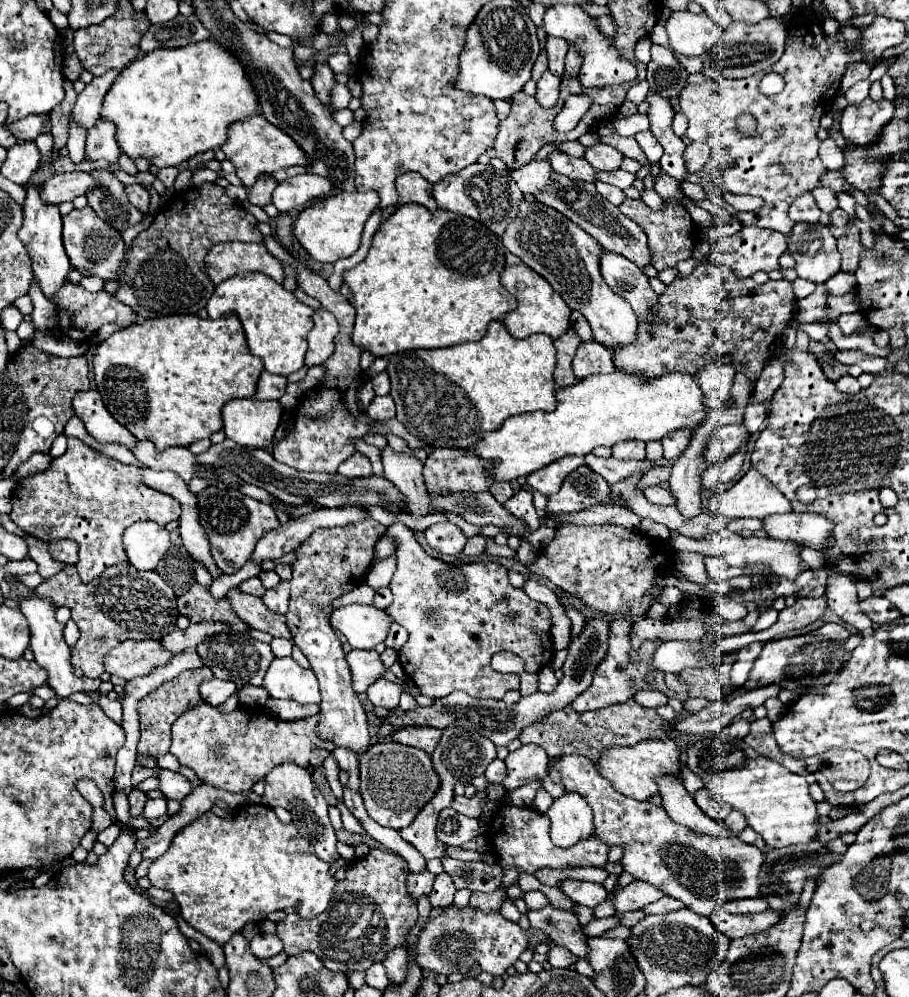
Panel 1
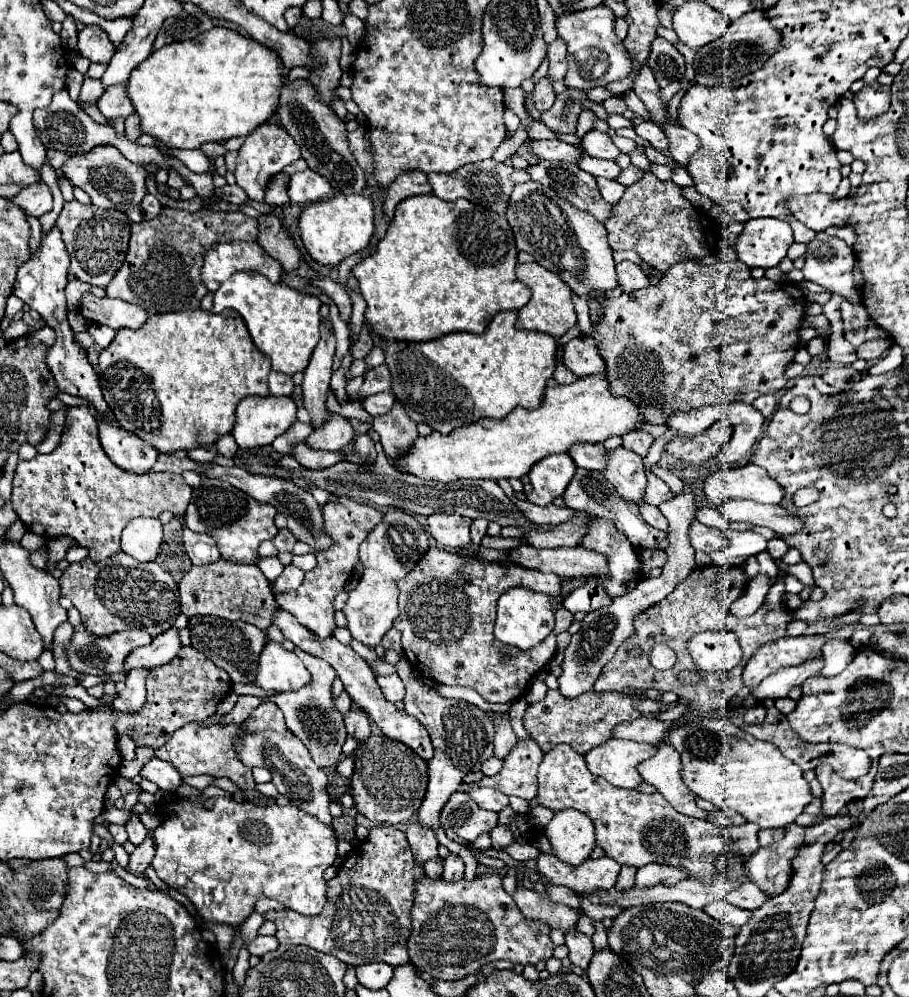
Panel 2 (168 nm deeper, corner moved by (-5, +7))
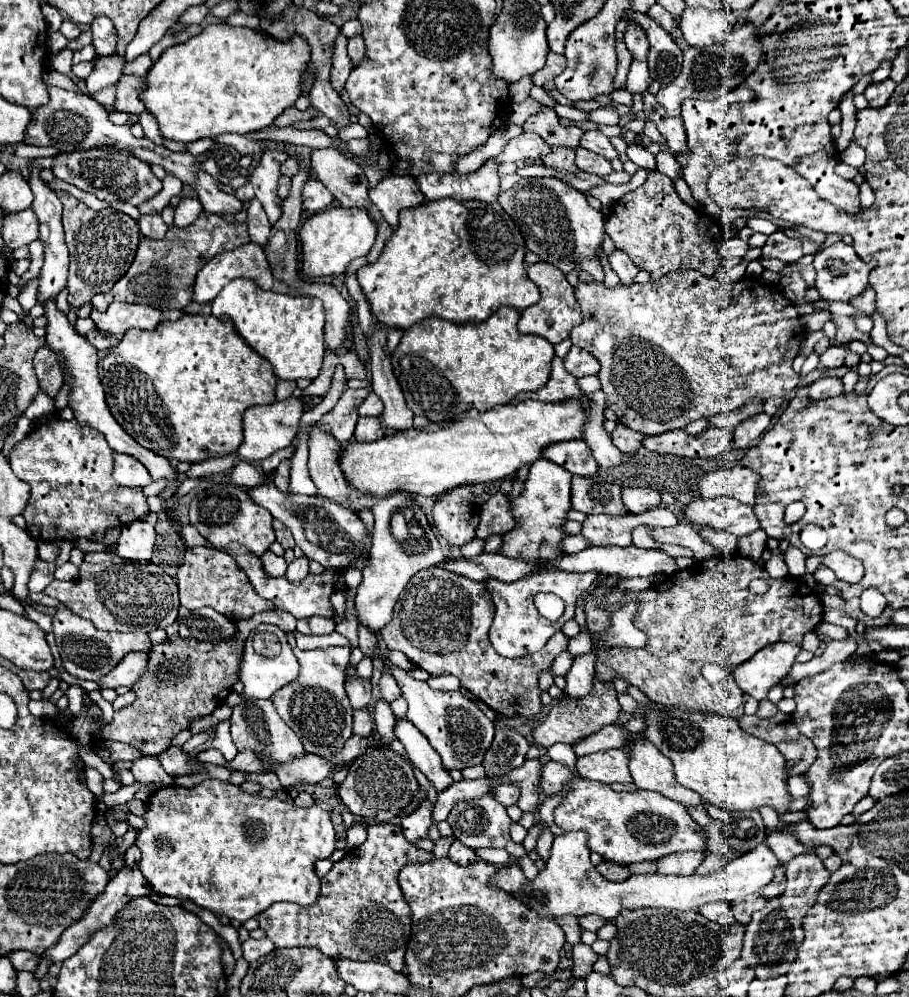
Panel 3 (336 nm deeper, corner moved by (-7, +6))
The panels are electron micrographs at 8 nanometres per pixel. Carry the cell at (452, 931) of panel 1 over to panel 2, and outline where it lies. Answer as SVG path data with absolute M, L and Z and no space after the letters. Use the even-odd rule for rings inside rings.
M498 872L478 874L474 880L446 882L422 876L414 884L410 962L434 980L460 980L478 974L486 964L510 960L512 964L538 964L554 954L550 928L542 920L524 918L512 896L502 888Z

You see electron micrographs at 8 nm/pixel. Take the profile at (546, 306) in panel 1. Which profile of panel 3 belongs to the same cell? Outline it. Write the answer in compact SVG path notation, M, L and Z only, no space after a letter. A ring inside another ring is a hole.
M538 261L534 265L528 265L528 277L536 283L536 287L540 289L540 301L528 309L522 311L522 317L518 321L518 331L520 333L534 333L534 335L542 335L544 339L548 339L550 343L560 343L564 341L572 327L576 327L582 317L580 317L580 305L574 297L574 289L570 287L566 275L562 275L554 265Z

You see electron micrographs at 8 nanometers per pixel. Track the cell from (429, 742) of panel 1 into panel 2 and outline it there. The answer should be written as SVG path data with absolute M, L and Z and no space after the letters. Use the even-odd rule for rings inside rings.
M278 610L278 612L276 612L274 624L280 626L280 630L284 632L284 638L292 640L300 650L304 650L304 652L308 652L308 654L312 654L312 656L318 656L318 658L326 660L330 666L334 666L334 670L336 670L338 676L342 678L344 688L346 688L346 692L350 694L350 698L354 700L354 704L356 704L358 708L362 708L362 710L376 722L376 726L378 726L388 738L406 744L408 748L412 748L412 750L414 750L422 760L426 760L426 762L434 756L434 748L432 748L432 742L430 742L430 736L428 736L426 728L424 728L414 716L408 716L404 710L398 710L392 702L384 700L384 696L382 696L382 692L380 692L380 688L378 688L378 684L376 684L374 672L370 670L370 666L368 666L350 646L340 644L334 636L324 638L324 640L318 638L318 636L314 636L314 634L312 634L308 628L304 628L292 614L288 614L288 612L284 612L284 610Z

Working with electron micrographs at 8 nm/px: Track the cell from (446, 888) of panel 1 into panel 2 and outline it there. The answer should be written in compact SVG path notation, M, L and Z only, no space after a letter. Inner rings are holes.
M450 854L446 860L444 860L444 874L442 878L444 880L460 880L464 876L464 862L458 854Z

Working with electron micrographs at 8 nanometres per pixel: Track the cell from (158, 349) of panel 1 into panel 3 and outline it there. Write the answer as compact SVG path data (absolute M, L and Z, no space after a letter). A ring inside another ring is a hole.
M182 315L176 321L162 321L156 329L152 331L140 331L140 329L130 329L124 333L122 341L104 357L102 361L104 365L104 373L102 373L102 385L104 385L104 393L106 393L106 403L110 413L116 417L116 421L122 425L122 429L132 435L142 447L170 459L170 461L204 461L210 457L220 457L226 453L234 453L238 449L238 445L242 443L242 415L248 407L252 405L268 405L274 401L274 389L276 389L276 375L272 371L272 365L260 357L258 353L254 353L254 349L244 345L244 339L238 335L238 331L234 329L234 325L230 321L220 321L214 315Z

